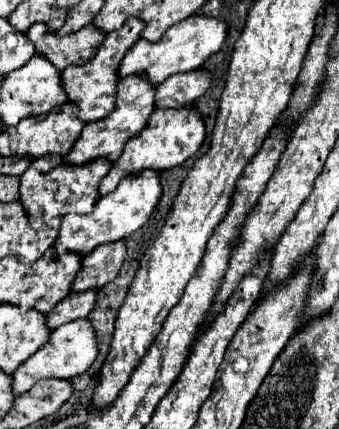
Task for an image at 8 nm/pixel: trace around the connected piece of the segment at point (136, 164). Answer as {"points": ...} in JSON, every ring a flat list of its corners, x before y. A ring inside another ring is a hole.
{"points":[[181,107,181,109,157,109,151,113,147,125,139,135,131,137,121,153,121,157,111,165,111,171,103,177,103,183,99,183,99,195,107,195,115,191,119,181,127,175,135,175,143,169,155,169,155,171,165,171,173,169,181,163,185,163,189,157,197,153,205,139,205,125,201,115,191,109,191,107]]}

